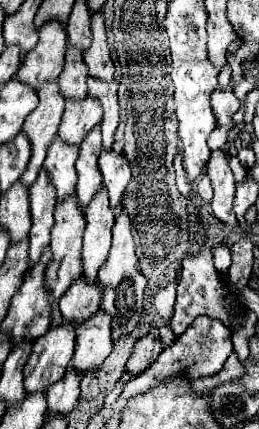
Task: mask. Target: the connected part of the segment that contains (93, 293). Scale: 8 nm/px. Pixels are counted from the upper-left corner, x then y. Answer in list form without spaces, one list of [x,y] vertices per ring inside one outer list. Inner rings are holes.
[[[77,279],[69,291],[65,291],[65,297],[59,301],[59,311],[63,319],[81,323],[93,315],[93,311],[101,305],[101,285],[99,283],[85,283],[85,279]]]

